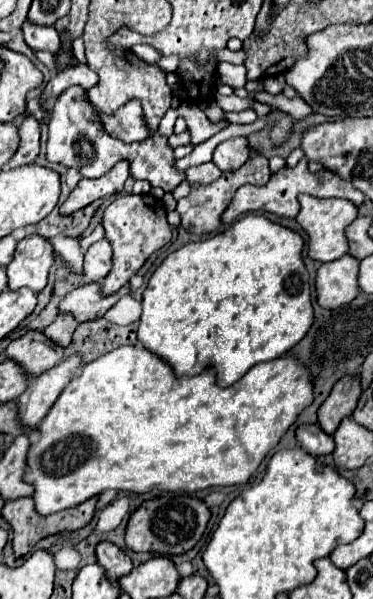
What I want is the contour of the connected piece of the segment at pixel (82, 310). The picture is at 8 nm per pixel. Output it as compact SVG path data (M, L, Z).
M89 282L83 284L79 288L75 288L73 292L69 292L61 304L59 304L59 312L69 312L77 318L77 322L85 322L85 320L93 320L93 318L101 318L121 296L131 294L131 286L125 284L121 290L117 290L115 294L105 296L101 292L101 284L99 282Z

